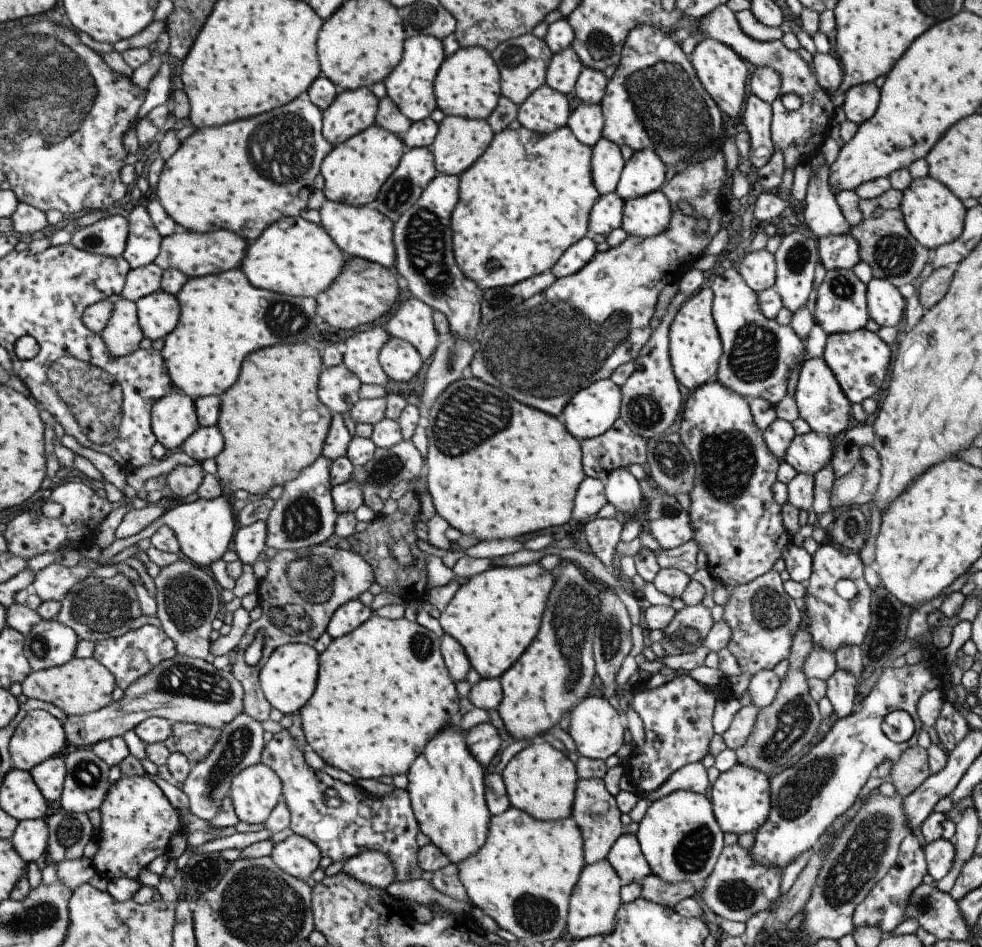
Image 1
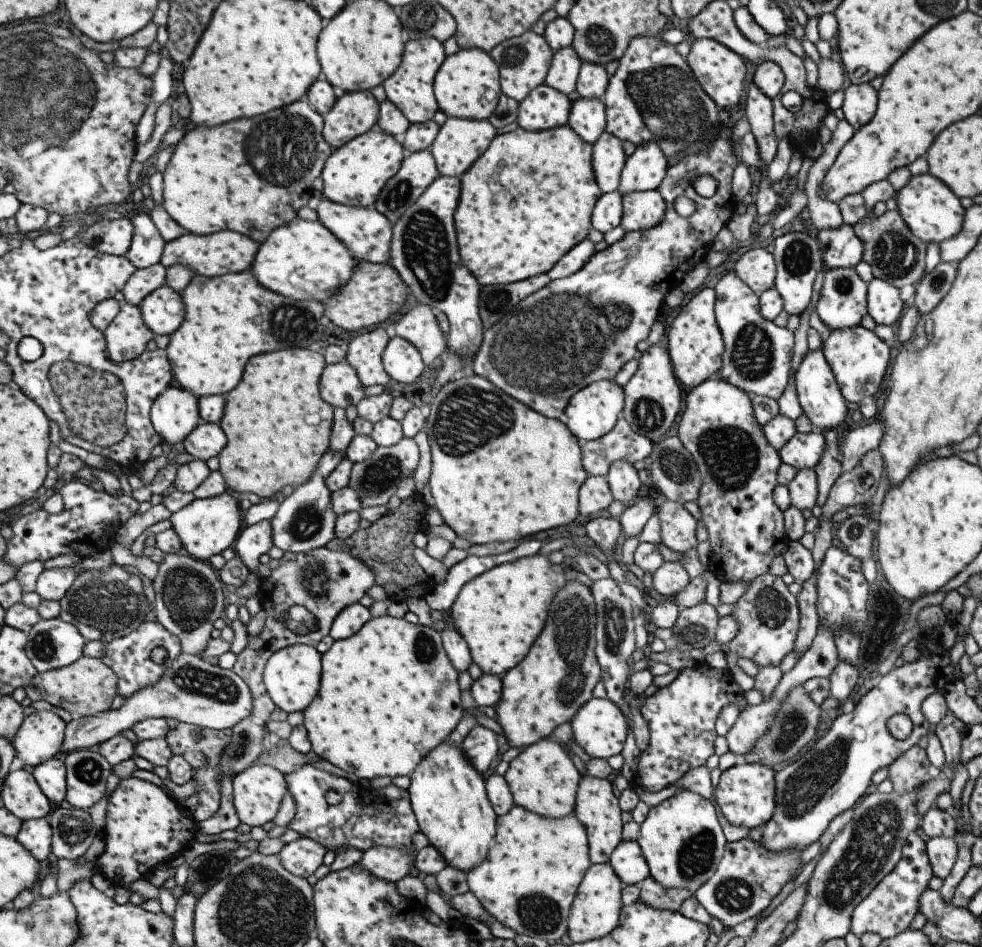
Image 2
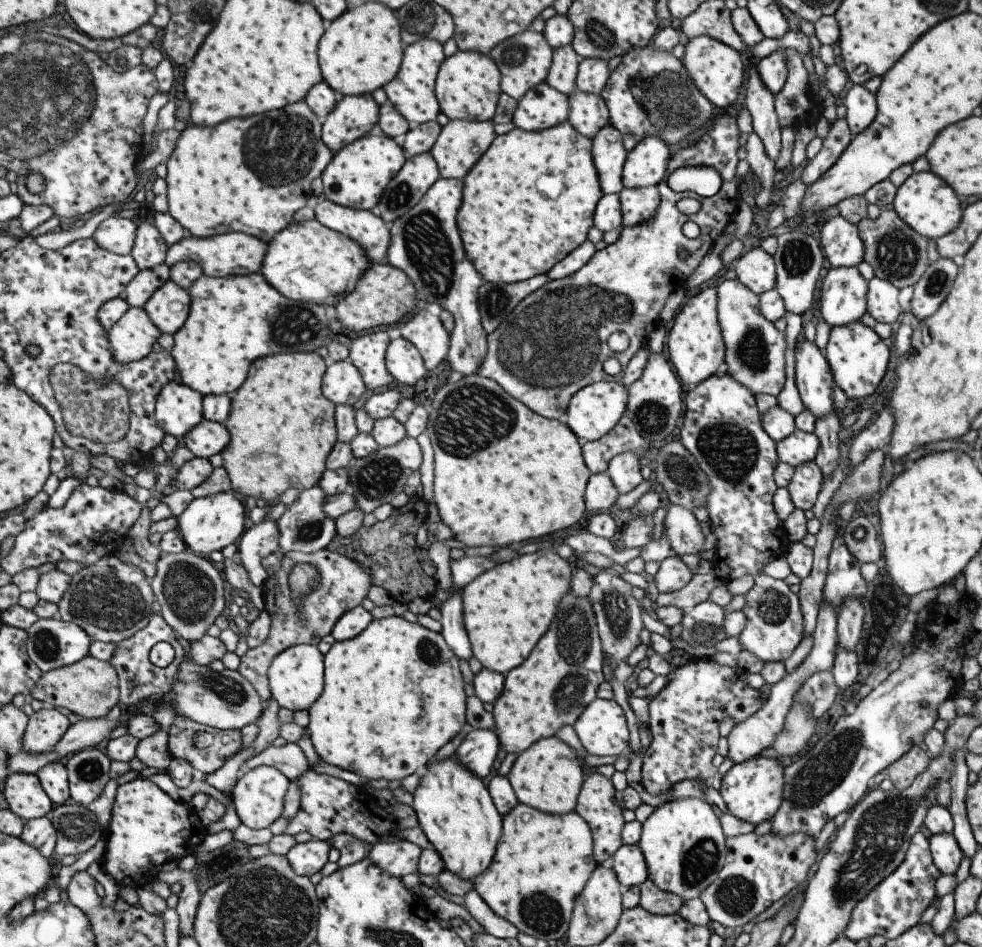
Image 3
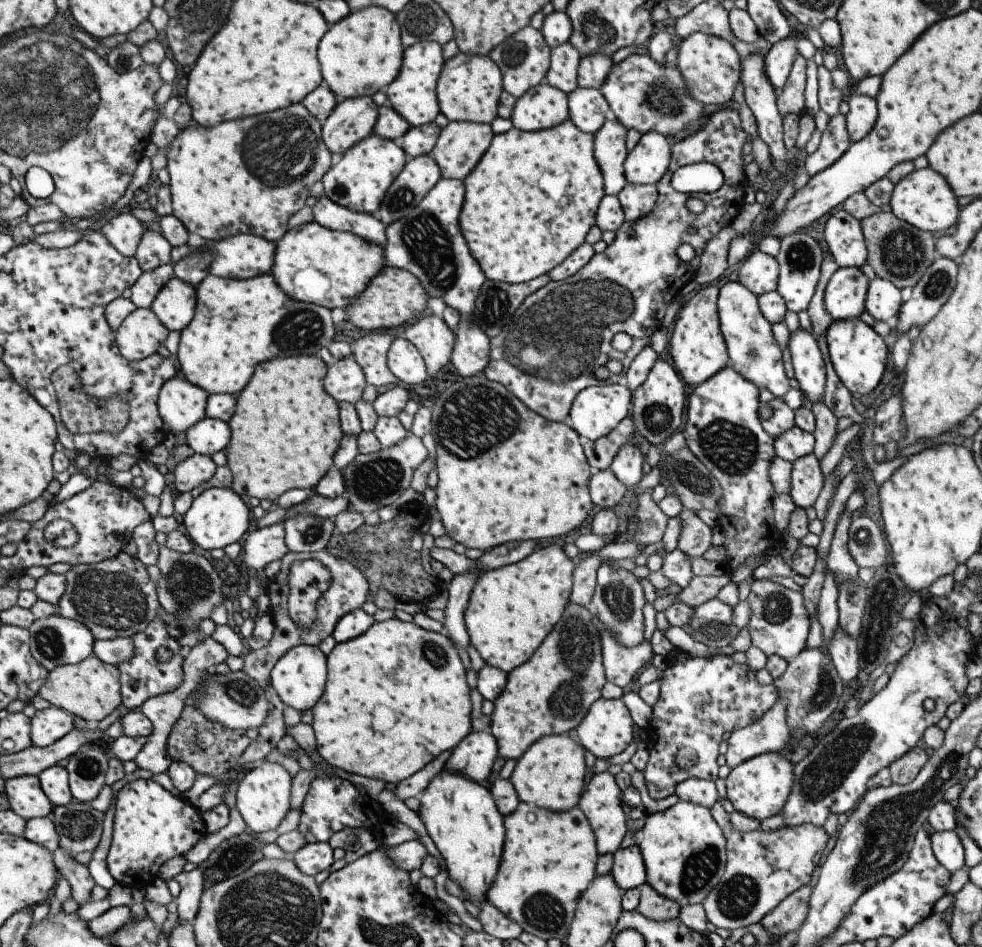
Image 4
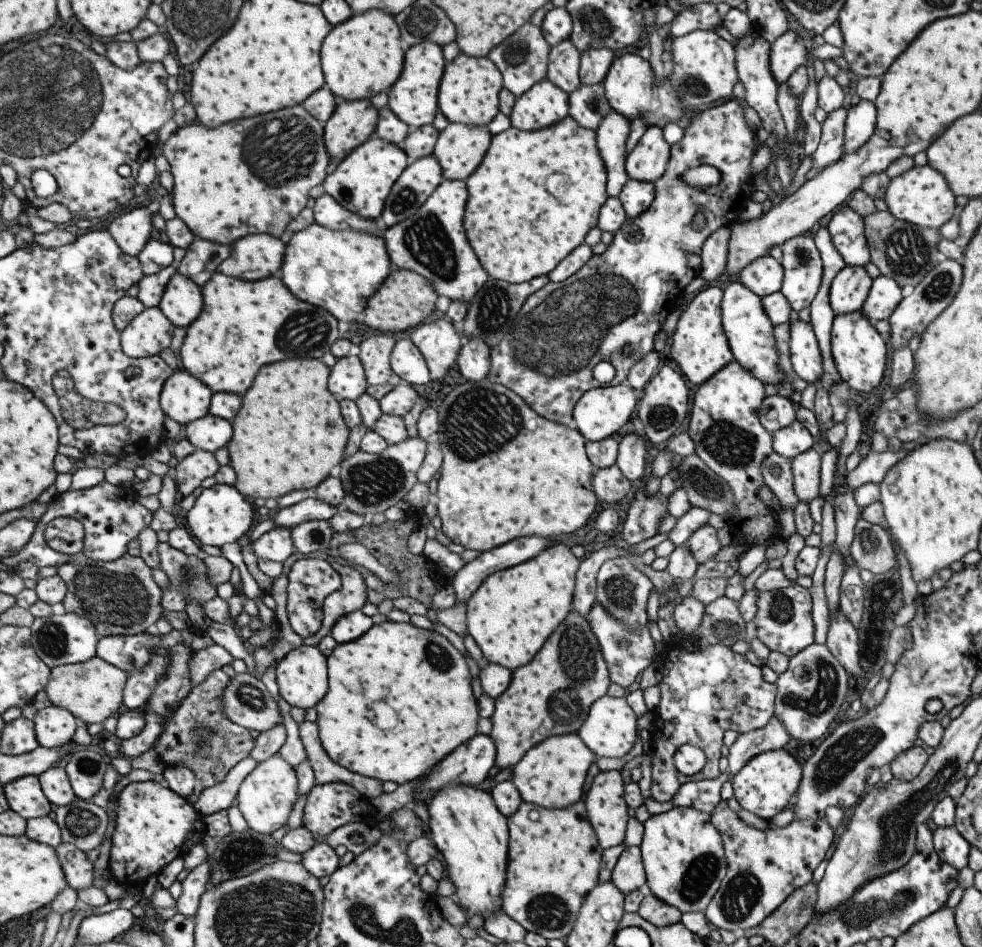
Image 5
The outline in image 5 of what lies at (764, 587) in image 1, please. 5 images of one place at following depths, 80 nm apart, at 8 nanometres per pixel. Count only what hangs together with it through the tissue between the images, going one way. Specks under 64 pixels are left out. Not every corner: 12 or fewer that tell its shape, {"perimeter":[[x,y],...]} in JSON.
{"perimeter":[[810,591],[758,592],[756,636],[787,658],[814,642]]}

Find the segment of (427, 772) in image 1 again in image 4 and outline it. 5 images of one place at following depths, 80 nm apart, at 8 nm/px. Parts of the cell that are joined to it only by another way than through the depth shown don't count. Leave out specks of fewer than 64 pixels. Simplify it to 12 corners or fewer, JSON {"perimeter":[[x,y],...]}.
{"perimeter":[[441,770],[417,815],[461,899],[498,871],[503,816],[489,790]]}

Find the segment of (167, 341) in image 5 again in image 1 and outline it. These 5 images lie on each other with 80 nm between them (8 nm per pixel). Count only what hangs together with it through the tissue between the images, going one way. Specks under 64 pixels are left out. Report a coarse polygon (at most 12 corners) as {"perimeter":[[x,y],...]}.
{"perimeter":[[114,305],[102,332],[114,357],[128,357],[146,337],[138,306]]}

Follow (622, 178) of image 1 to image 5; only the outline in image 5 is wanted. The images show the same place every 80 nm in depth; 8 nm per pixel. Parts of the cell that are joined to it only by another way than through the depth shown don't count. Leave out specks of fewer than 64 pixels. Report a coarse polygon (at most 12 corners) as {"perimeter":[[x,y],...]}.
{"perimeter":[[649,125],[624,160],[629,179],[654,183],[670,145]]}

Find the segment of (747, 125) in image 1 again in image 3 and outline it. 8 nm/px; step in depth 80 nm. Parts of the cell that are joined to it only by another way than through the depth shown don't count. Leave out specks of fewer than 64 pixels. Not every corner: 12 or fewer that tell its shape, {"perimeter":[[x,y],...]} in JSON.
{"perimeter":[[756,63],[747,72],[743,104],[752,130],[774,161],[780,126],[774,95]]}

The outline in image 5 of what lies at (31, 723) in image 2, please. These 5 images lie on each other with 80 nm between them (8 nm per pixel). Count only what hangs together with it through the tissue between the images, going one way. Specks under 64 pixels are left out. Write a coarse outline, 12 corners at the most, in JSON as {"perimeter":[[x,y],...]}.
{"perimeter":[[53,704],[34,716],[41,747],[73,742],[81,720]]}

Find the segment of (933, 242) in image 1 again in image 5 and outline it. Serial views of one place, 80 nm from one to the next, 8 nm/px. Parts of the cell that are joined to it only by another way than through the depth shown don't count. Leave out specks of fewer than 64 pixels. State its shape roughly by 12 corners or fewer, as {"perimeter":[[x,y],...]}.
{"perimeter":[[932,166],[889,179],[882,196],[896,219],[938,229],[954,194]]}

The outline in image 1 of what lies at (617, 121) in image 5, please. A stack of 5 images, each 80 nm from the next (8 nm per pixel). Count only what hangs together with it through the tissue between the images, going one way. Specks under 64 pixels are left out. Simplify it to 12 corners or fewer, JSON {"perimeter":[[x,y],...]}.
{"perimeter":[[605,137],[590,148],[590,171],[599,195],[616,189],[624,161]]}

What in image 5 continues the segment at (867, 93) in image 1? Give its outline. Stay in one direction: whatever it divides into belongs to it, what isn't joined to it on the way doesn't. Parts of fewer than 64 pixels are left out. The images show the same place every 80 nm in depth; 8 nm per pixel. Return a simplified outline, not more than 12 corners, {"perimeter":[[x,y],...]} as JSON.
{"perimeter":[[861,99],[846,110],[842,156],[872,135],[874,103]]}

